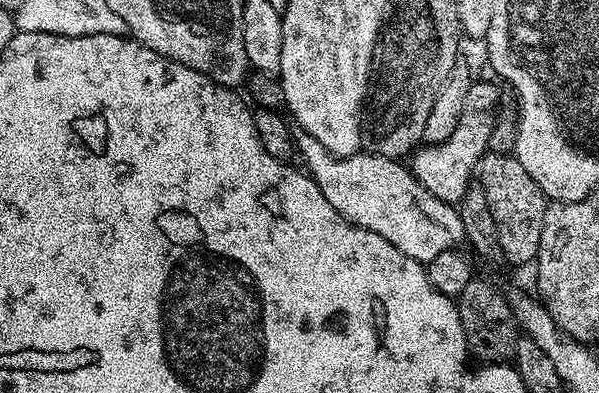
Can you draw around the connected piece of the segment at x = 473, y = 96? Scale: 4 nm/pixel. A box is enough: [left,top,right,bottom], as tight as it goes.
[409,79,499,205]

